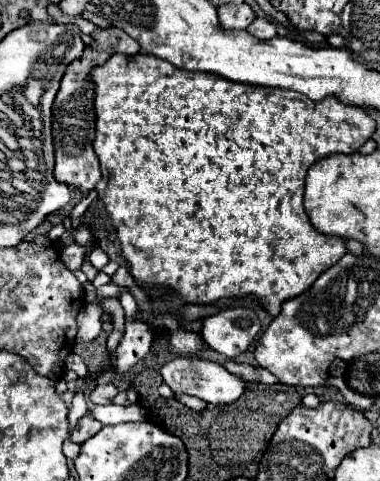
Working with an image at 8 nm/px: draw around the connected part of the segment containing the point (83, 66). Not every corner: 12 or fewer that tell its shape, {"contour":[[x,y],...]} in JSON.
{"contour":[[95,31],[53,103],[55,179],[81,193],[101,179],[91,69],[121,31]]}

